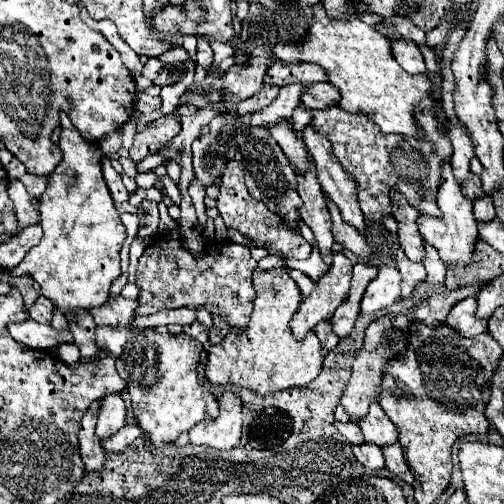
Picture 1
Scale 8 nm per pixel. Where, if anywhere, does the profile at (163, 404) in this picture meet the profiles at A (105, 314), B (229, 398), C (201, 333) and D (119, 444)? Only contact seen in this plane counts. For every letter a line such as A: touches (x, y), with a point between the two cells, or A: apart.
A: touches (114, 325)
B: touches (208, 415)
C: touches (193, 337)
D: touches (139, 426)

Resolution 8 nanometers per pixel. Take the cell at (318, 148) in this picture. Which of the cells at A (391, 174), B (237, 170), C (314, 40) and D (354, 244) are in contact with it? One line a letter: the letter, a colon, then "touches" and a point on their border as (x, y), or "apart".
A: touches (342, 167)
B: apart
C: apart
D: touches (343, 217)

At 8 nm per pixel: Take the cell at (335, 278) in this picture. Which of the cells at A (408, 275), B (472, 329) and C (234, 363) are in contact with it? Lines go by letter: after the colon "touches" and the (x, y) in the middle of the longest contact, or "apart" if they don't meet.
A: apart
B: apart
C: touches (291, 328)

